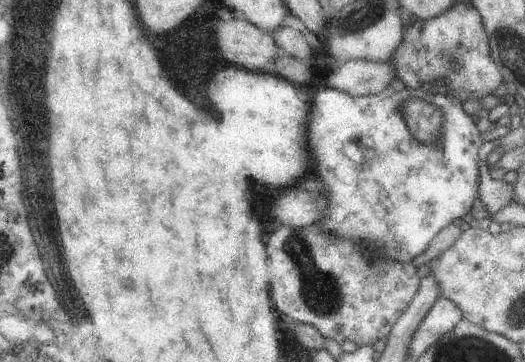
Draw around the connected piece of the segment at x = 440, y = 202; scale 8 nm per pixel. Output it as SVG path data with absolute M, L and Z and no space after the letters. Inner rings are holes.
M386 87L380 92L352 96L346 92L338 92L332 88L318 92L314 96L314 108L308 116L306 142L314 152L314 166L322 188L314 186L324 196L324 214L314 224L320 224L324 234L332 234L332 238L348 238L348 242L368 242L368 246L376 246L384 250L386 258L394 258L398 262L412 263L412 260L428 250L434 236L458 218L470 218L470 210L477 198L480 198L480 176L478 168L478 150L485 143L477 119L462 110L463 101L455 99L446 92L424 92L403 89L394 92ZM408 98L418 98L428 104L434 104L442 110L442 132L440 146L428 146L418 142L412 132L406 128L403 119L402 105Z

